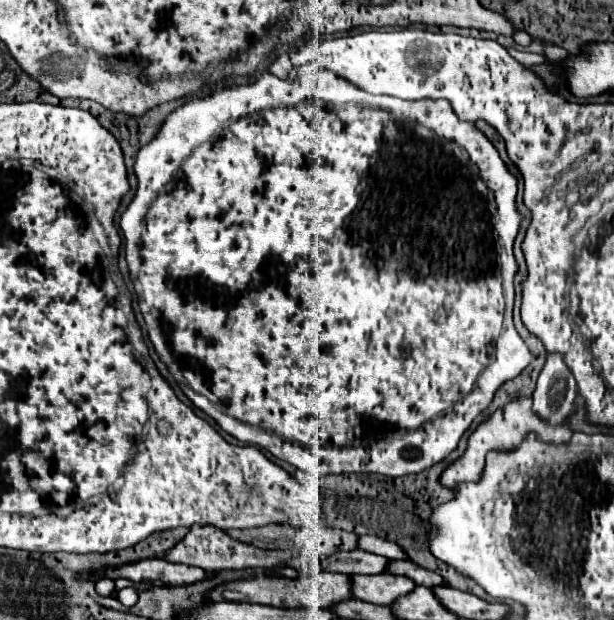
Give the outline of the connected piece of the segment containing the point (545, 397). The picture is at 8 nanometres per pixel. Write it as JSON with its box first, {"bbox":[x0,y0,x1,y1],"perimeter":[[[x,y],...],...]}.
{"bbox":[532,355,576,425],"perimeter":[[[548,355],[548,361],[538,377],[532,395],[534,413],[546,419],[548,425],[562,425],[574,409],[576,381],[560,355]]]}

